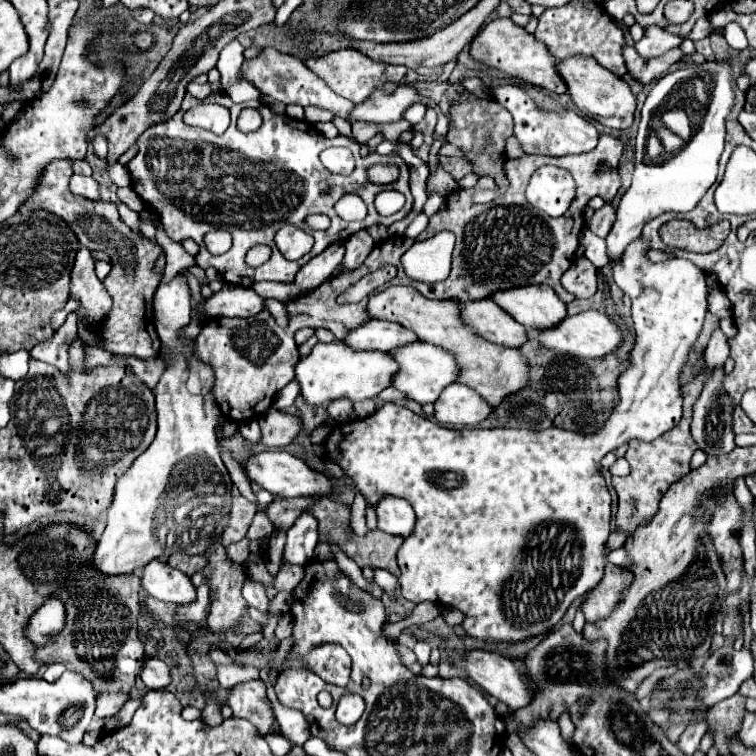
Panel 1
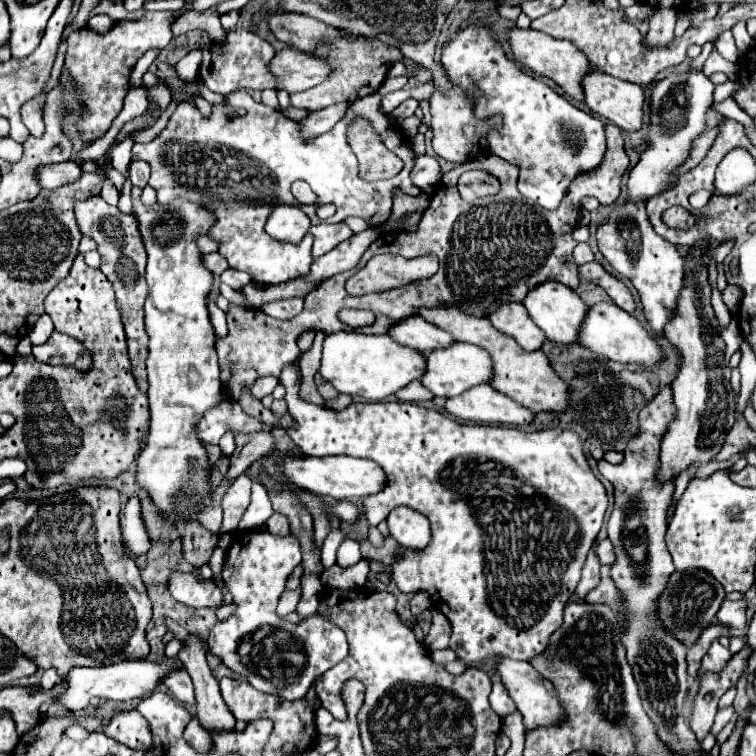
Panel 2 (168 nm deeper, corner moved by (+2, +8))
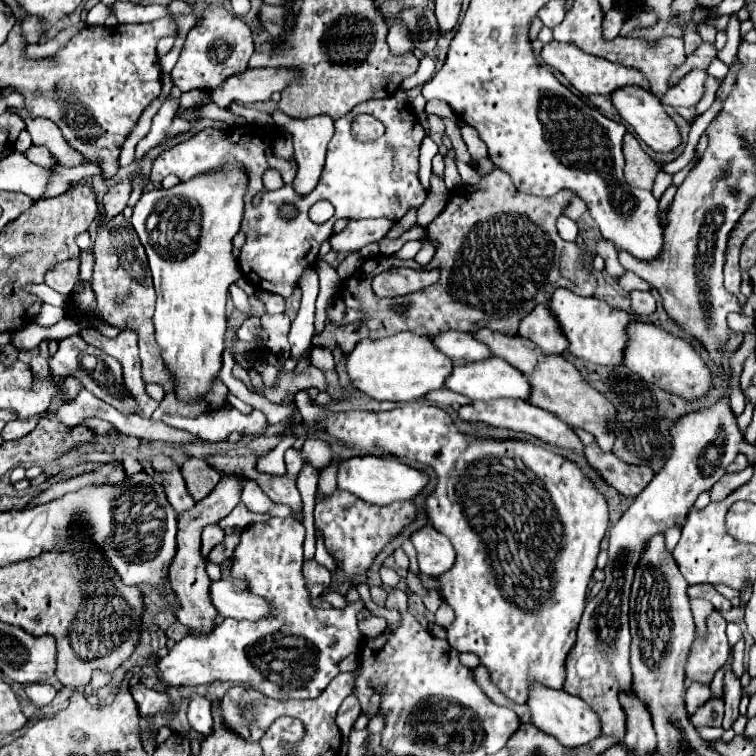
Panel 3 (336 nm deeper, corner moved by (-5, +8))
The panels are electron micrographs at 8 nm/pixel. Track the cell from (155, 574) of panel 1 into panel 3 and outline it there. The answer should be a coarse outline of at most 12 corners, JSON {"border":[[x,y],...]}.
{"border":[[224,579],[210,601],[224,617],[260,619],[268,603]]}

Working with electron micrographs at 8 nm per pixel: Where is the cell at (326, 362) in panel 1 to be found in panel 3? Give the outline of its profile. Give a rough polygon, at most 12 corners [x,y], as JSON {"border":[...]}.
{"border":[[430,337],[362,339],[344,355],[376,401],[440,389],[452,361]]}

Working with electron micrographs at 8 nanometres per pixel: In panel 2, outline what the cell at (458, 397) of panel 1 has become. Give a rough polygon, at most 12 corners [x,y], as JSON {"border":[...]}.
{"border":[[491,385],[447,399],[445,409],[475,423],[529,425],[531,409]]}

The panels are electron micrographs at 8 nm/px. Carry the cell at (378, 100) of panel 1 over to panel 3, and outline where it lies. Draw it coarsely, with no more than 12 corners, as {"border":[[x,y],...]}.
{"border":[[272,113],[278,129],[292,135],[298,175],[296,193],[316,187],[334,119],[294,119]]}

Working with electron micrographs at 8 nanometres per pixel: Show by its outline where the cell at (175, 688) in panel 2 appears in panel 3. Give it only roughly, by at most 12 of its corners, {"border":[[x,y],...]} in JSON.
{"border":[[200,693],[188,697],[188,721],[200,735],[210,735],[210,701]]}

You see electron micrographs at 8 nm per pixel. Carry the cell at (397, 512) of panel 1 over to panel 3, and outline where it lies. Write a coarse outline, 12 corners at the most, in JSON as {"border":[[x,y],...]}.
{"border":[[432,525],[410,535],[420,573],[452,567],[454,547]]}

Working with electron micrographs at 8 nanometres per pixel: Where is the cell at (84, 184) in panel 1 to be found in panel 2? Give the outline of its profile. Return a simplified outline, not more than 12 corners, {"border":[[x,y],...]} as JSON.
{"border":[[73,161],[41,165],[37,183],[45,189],[77,181],[81,167]]}

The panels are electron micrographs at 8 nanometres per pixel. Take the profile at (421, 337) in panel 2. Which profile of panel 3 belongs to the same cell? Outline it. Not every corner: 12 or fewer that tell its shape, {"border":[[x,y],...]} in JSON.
{"border":[[444,331],[432,343],[454,363],[486,359],[470,333]]}

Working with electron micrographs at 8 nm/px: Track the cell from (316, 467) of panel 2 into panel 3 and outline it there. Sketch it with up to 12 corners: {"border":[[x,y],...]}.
{"border":[[390,457],[338,463],[338,489],[372,505],[406,501],[428,477]]}

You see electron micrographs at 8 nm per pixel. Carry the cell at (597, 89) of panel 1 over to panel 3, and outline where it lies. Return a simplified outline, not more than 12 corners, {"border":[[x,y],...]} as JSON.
{"border":[[638,85],[610,93],[618,115],[654,151],[680,145],[660,99]]}

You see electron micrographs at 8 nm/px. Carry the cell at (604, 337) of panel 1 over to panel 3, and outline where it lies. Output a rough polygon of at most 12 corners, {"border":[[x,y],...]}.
{"border":[[638,319],[622,363],[686,399],[710,387],[688,339]]}

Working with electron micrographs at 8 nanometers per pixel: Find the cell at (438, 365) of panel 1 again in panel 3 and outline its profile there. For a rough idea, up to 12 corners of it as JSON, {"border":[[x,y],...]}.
{"border":[[500,357],[454,365],[444,385],[472,401],[526,399],[528,379]]}

